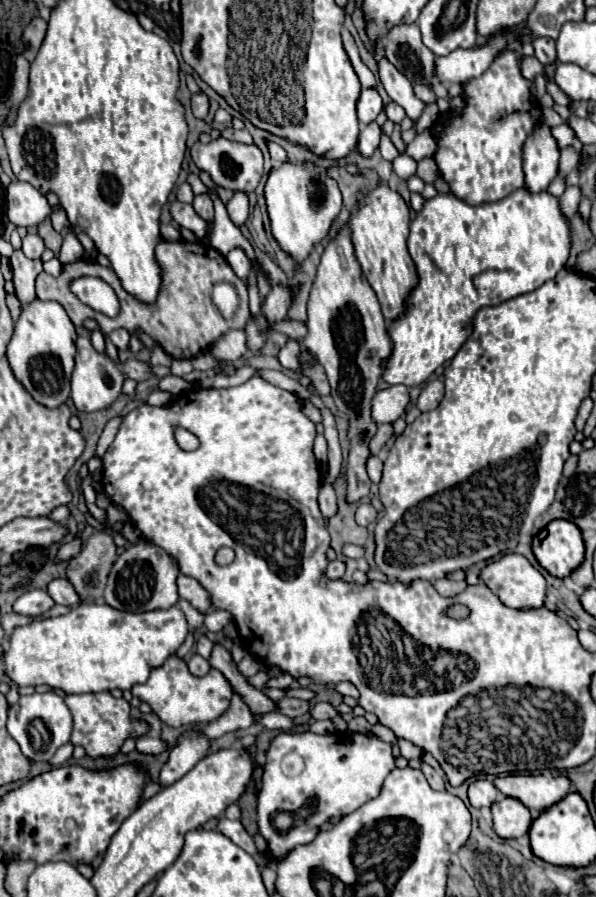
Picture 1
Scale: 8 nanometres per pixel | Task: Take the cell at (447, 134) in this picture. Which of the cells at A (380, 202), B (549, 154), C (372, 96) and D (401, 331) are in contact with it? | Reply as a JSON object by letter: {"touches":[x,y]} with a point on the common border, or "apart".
{"A":"apart","B":{"touches":[522,152]},"C":"apart","D":{"touches":[485,202]}}

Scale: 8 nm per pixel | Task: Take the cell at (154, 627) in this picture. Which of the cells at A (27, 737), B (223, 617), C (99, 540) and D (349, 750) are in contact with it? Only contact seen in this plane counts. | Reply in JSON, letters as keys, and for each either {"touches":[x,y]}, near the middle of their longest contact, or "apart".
{"A":{"touches":[55,690]},"B":"apart","C":{"touches":[92,602]},"D":"apart"}

